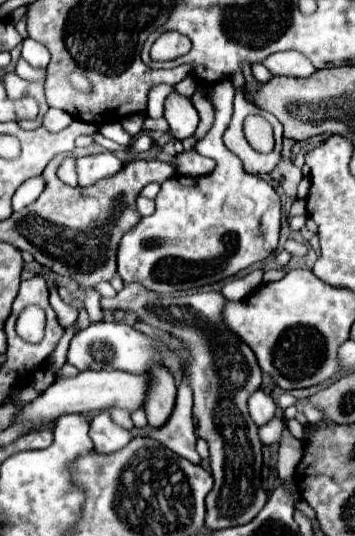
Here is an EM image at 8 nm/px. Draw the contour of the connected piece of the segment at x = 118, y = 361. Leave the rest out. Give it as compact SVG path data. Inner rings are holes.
M95 322L89 328L77 332L67 350L67 362L79 370L87 368L111 368L111 370L125 370L125 372L143 372L149 368L153 358L159 358L157 348L163 346L159 340L149 338L135 328L123 322ZM107 362L107 364L97 364Z

